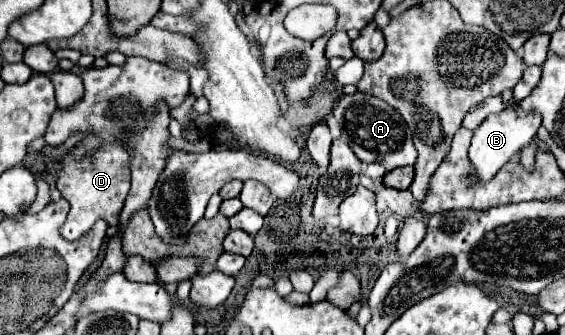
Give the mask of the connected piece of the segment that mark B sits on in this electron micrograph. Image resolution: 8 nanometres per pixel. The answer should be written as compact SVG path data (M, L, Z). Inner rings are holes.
M512 105L512 107L506 107L500 113L488 115L486 121L474 131L468 155L470 155L470 161L472 161L476 173L482 181L492 179L504 163L508 163L524 145L528 145L536 137L538 127L542 125L540 113L524 113L522 111L522 115L520 115L518 111L520 109Z

